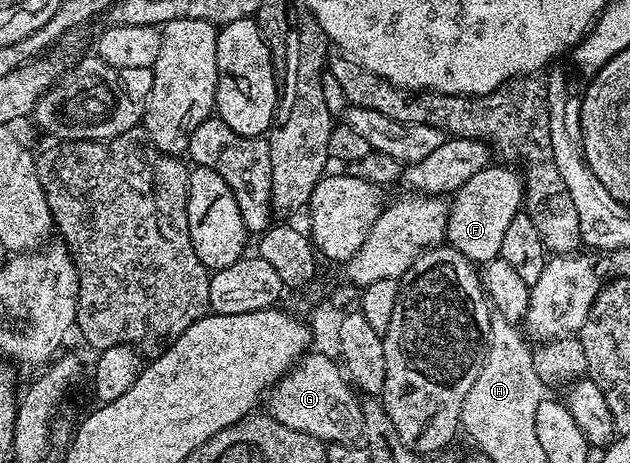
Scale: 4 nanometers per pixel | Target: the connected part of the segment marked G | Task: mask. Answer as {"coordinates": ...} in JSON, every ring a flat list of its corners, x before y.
{"coordinates":[[308,351,270,389,265,400,265,404,271,407,268,408,269,414,281,422,281,426,289,426,289,430,301,430,301,434,309,434,327,444,358,445,364,439,360,397,349,383,344,369,336,361,335,365,329,357,315,351]]}

